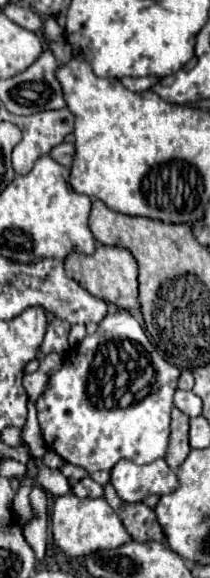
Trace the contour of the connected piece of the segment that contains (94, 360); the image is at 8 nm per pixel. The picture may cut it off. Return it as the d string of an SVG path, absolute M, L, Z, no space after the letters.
M117 309L109 313L97 331L87 335L73 353L65 357L63 367L49 377L47 391L37 399L37 419L47 449L85 471L109 471L119 459L129 459L139 465L153 463L167 451L173 393L177 391L179 375L181 371L157 353L129 311Z

